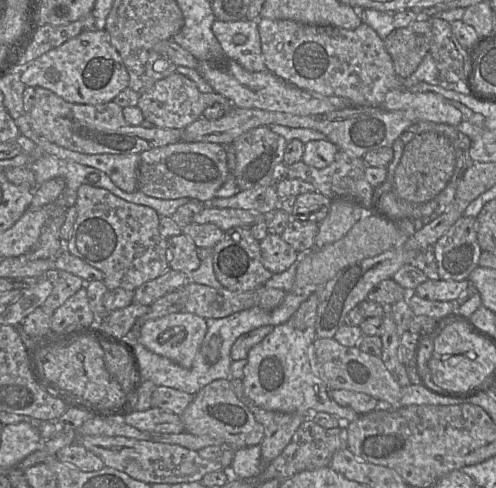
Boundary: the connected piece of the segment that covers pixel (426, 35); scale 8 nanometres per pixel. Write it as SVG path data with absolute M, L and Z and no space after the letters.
M419 16L404 28L395 28L384 39L385 49L400 79L408 78L417 69L429 52L431 41L431 22L427 16Z

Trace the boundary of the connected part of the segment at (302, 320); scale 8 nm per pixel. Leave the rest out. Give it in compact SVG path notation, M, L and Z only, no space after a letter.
M318 293L310 294L285 323L276 325L270 334L249 351L242 380L244 390L256 405L266 410L297 413L305 417L326 412L342 423L350 423L360 415L330 397L331 390L318 375L313 363L312 345L317 338L318 304Z

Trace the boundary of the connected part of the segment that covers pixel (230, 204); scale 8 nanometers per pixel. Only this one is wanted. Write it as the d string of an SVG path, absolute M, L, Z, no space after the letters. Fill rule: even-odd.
M269 185L242 190L228 198L214 197L208 203L208 206L254 210L269 216L279 208L280 201L281 199L276 192L275 185Z

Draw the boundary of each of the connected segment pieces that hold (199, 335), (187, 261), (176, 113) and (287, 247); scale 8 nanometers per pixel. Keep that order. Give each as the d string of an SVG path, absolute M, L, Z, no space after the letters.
M177 312L147 321L140 330L138 342L151 352L166 357L184 368L190 368L207 333L206 319L189 312Z
M181 233L167 239L167 243L171 269L191 273L199 268L201 260L198 256L198 247L188 236Z
M176 71L168 77L158 80L144 93L140 94L137 107L142 111L144 119L153 123L155 127L184 129L202 117L204 110L216 102L224 106L225 112L234 106L228 98L219 93L201 92L192 80Z
M268 233L260 249L264 267L273 274L284 272L298 259L298 252L278 234Z

